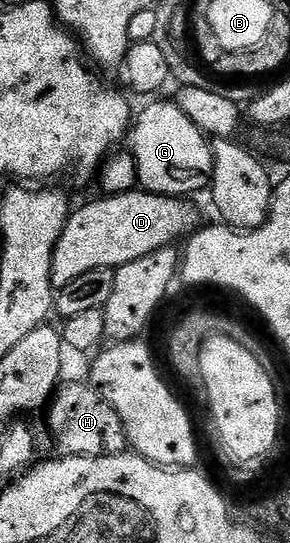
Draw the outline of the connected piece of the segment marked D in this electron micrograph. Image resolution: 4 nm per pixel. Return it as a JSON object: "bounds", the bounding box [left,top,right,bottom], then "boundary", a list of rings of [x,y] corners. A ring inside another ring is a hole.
{"bounds":[51,188,200,288],"boundary":[[[134,188],[123,194],[100,196],[96,202],[87,202],[68,218],[53,252],[51,283],[57,288],[93,272],[97,268],[115,270],[149,252],[166,246],[175,246],[180,240],[194,235],[200,229],[199,210],[186,197],[150,194]]]}

